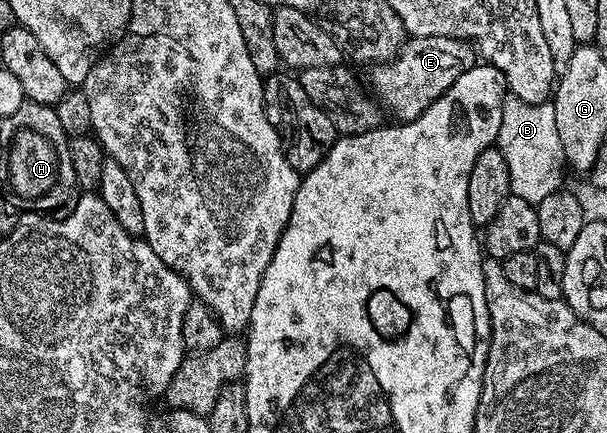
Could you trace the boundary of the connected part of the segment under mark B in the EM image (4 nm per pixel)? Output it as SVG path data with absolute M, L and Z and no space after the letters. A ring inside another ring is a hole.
M521 96L507 97L502 106L496 148L504 156L504 164L508 164L510 193L520 196L520 200L537 204L544 196L552 196L552 192L563 189L564 159L560 132L556 132L553 101L526 102Z

